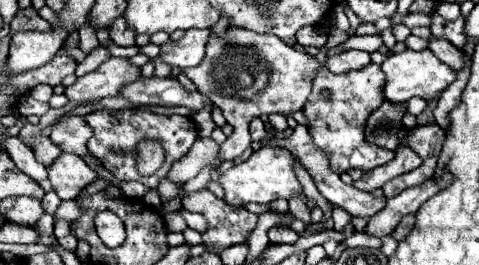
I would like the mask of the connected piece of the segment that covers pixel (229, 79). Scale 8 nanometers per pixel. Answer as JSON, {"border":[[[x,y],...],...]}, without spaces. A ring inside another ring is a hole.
{"border":[[[228,28],[222,38],[212,34],[206,60],[196,68],[186,68],[184,74],[196,84],[202,94],[208,94],[208,98],[218,108],[222,108],[226,122],[234,128],[232,136],[220,146],[220,160],[216,160],[216,164],[236,160],[250,146],[248,124],[254,118],[268,116],[272,112],[294,114],[302,110],[310,96],[312,78],[318,68],[320,64],[314,56],[284,44],[278,36],[272,34],[256,34],[252,30],[244,32],[242,28]],[[228,40],[234,40],[234,44],[242,48],[250,48],[254,52],[254,58],[246,60],[246,66],[230,66]]]}

